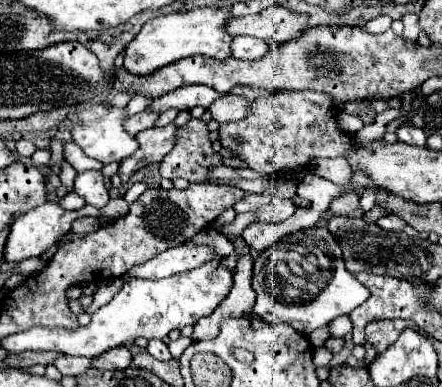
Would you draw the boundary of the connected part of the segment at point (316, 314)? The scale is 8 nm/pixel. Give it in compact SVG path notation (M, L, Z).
M276 245L260 253L254 261L252 289L256 291L252 315L262 317L268 323L288 323L302 335L318 327L326 327L332 319L340 315L348 315L370 295L370 291L354 279L354 275L344 267L342 261L338 261L338 271L334 271L334 279L318 277L318 273L310 273L310 277L298 277L288 267L286 259L282 257Z

